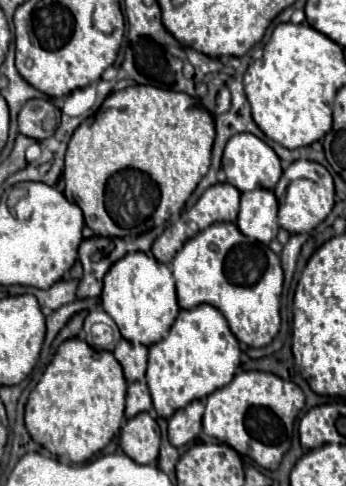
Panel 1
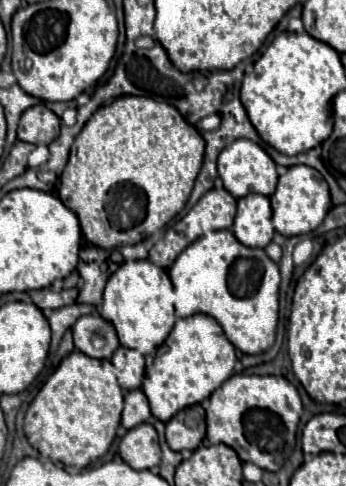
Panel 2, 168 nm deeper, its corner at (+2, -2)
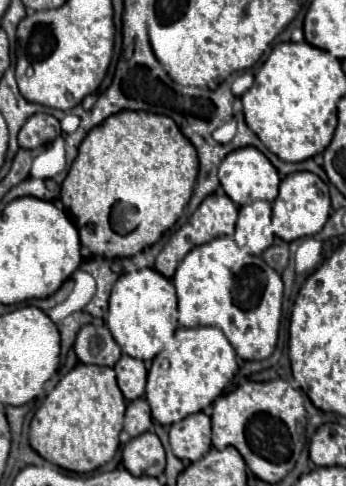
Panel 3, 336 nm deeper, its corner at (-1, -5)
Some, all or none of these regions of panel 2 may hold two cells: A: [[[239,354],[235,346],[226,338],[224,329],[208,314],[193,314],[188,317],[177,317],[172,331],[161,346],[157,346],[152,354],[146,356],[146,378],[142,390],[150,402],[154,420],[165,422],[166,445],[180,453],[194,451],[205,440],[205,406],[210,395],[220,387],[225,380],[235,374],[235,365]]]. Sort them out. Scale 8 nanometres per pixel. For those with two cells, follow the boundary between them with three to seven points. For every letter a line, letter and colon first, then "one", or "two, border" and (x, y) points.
A: two, border (203, 404), (200, 402), (193, 403), (184, 409), (180, 409), (165, 422)

